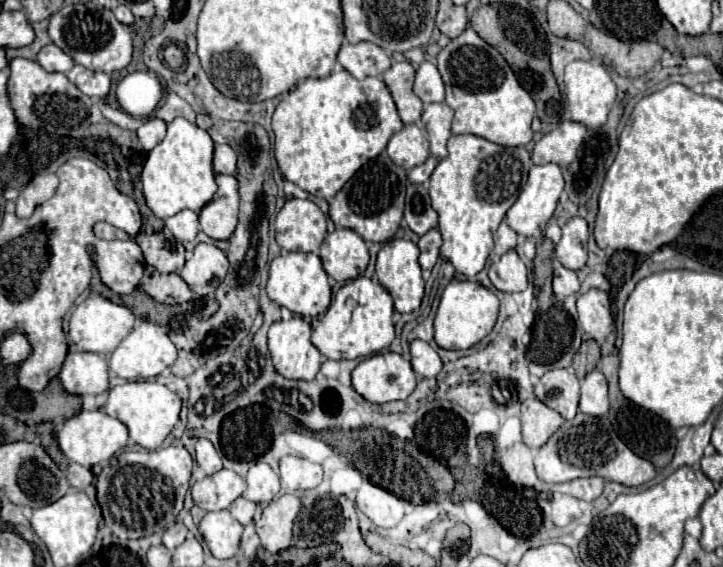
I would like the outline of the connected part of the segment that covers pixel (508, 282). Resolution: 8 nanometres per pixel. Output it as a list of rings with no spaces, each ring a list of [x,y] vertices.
[[[516,250],[506,252],[490,266],[490,280],[502,292],[522,292],[528,286],[528,270]]]

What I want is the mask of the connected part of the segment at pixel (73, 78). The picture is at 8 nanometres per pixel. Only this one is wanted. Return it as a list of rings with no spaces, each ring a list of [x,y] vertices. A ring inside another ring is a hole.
[[[76,64],[68,74],[68,80],[86,96],[100,96],[106,98],[110,90],[110,76],[106,72],[94,72]]]

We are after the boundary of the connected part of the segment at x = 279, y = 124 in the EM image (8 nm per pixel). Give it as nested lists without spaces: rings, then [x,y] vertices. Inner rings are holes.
[[[340,70],[326,78],[306,78],[290,90],[284,100],[276,106],[272,116],[272,130],[276,136],[274,156],[282,176],[294,182],[308,194],[330,200],[368,160],[376,158],[388,144],[390,136],[402,128],[396,104],[380,78],[356,80],[350,72]]]

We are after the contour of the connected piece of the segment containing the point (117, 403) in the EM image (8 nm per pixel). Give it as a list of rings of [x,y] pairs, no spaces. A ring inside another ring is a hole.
[[[136,380],[136,382],[126,382],[120,386],[114,386],[110,390],[108,402],[106,402],[106,414],[112,418],[118,418],[120,422],[126,424],[130,438],[146,448],[146,450],[156,450],[164,438],[172,432],[174,424],[178,422],[182,400],[178,394],[168,390],[166,386],[158,384],[156,380]]]

